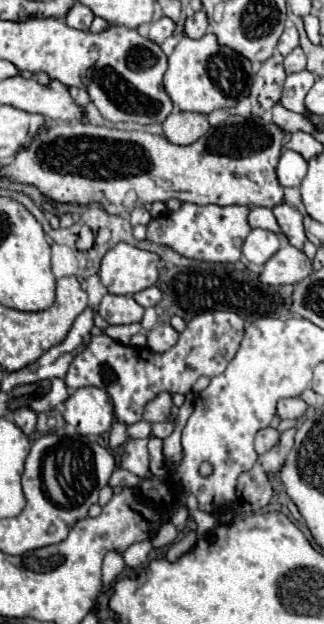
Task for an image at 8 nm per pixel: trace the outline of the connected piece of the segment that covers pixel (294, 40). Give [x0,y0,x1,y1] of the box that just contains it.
[278,24,298,56]

